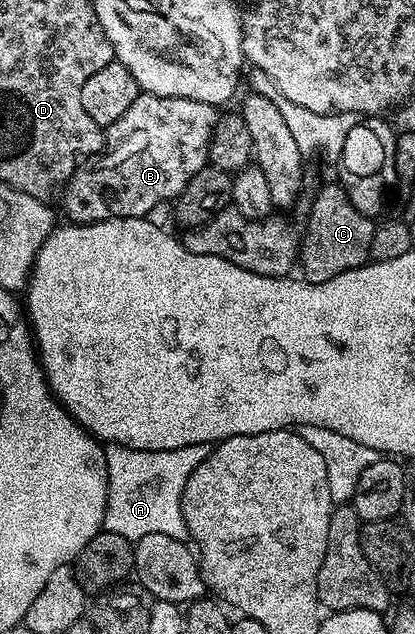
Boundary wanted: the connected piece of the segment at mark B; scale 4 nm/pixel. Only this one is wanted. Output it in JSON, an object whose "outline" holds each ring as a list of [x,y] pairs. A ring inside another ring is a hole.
{"outline":[[[140,92],[139,97],[133,99],[133,107],[129,107],[129,111],[109,127],[119,142],[112,149],[110,146],[84,161],[62,190],[66,220],[76,225],[88,225],[118,217],[147,217],[158,205],[174,202],[189,179],[209,164],[211,136],[220,116],[220,110],[209,103]]]}

